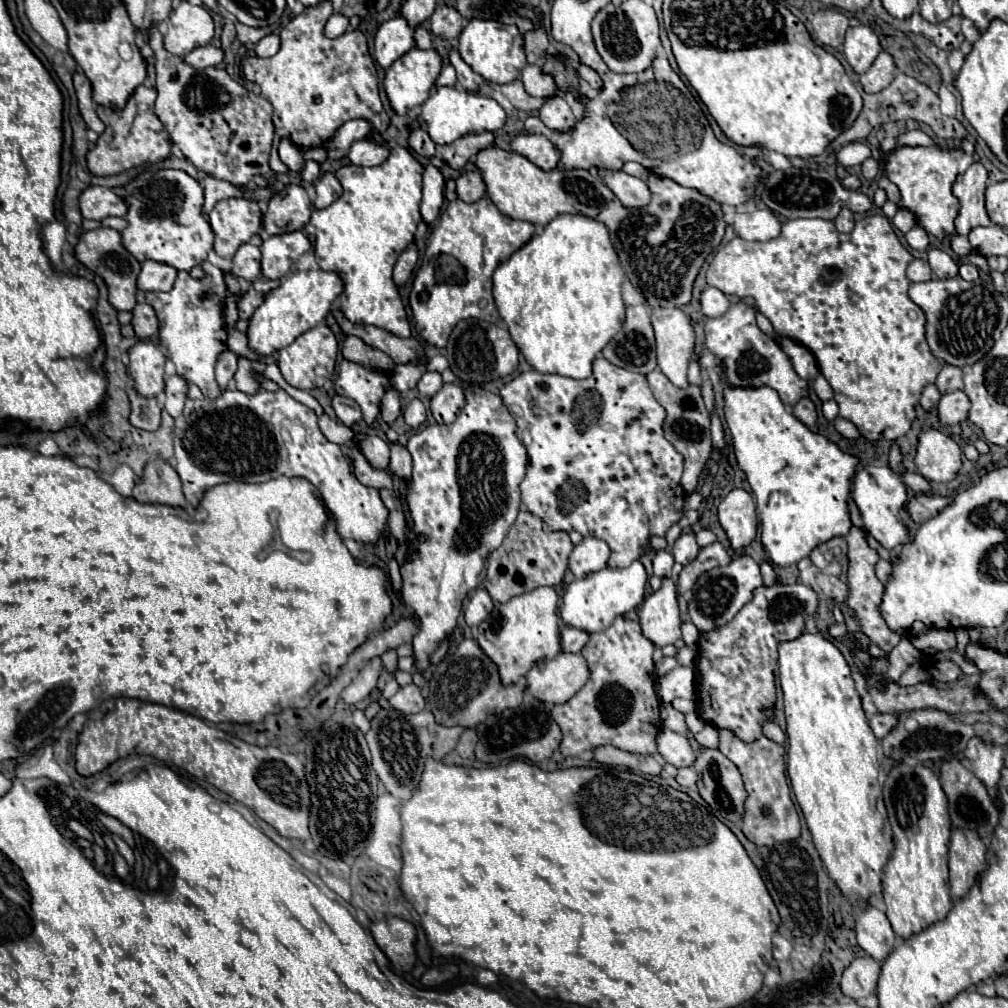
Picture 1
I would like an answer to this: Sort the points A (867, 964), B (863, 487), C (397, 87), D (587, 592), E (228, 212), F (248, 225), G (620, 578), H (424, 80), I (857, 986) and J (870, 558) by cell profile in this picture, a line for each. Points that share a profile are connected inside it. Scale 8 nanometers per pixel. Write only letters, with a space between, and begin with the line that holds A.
A I
B
C H
D G
E F
J

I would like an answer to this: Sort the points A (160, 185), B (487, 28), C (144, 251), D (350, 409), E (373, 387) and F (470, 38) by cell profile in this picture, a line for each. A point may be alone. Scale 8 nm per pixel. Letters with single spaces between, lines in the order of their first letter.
A C
B F
D
E

